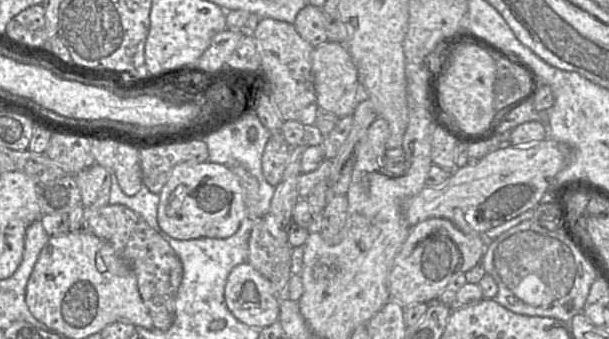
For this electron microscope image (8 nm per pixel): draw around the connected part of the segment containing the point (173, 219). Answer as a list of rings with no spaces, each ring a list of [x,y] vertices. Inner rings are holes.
[[[206,162],[177,164],[159,193],[157,221],[162,232],[178,240],[228,238],[247,217],[241,185],[225,165]]]

